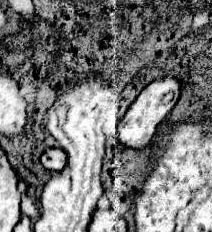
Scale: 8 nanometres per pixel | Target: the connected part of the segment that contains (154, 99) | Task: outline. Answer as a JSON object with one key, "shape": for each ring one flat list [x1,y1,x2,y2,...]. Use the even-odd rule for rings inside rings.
{"shape":[[155,80,141,90,135,102,119,120,119,142,127,148,147,148,157,134,157,126,167,118,179,98,179,80]]}

